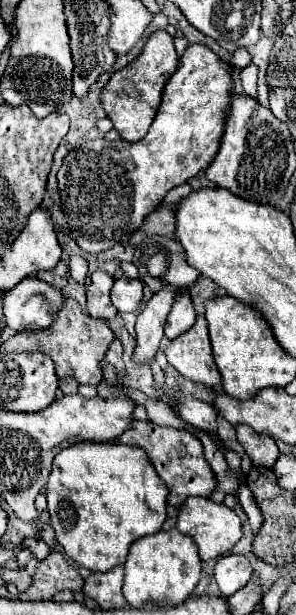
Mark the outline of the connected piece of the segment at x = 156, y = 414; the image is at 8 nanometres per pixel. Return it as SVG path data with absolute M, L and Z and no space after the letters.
M124 387L124 393L132 401L144 405L146 407L146 413L148 413L148 419L154 421L156 425L170 425L170 427L176 427L176 429L182 429L184 427L184 421L180 417L176 417L174 411L166 403L162 403L160 399L158 401L152 401L144 393L140 393L140 391L128 391L126 387Z

